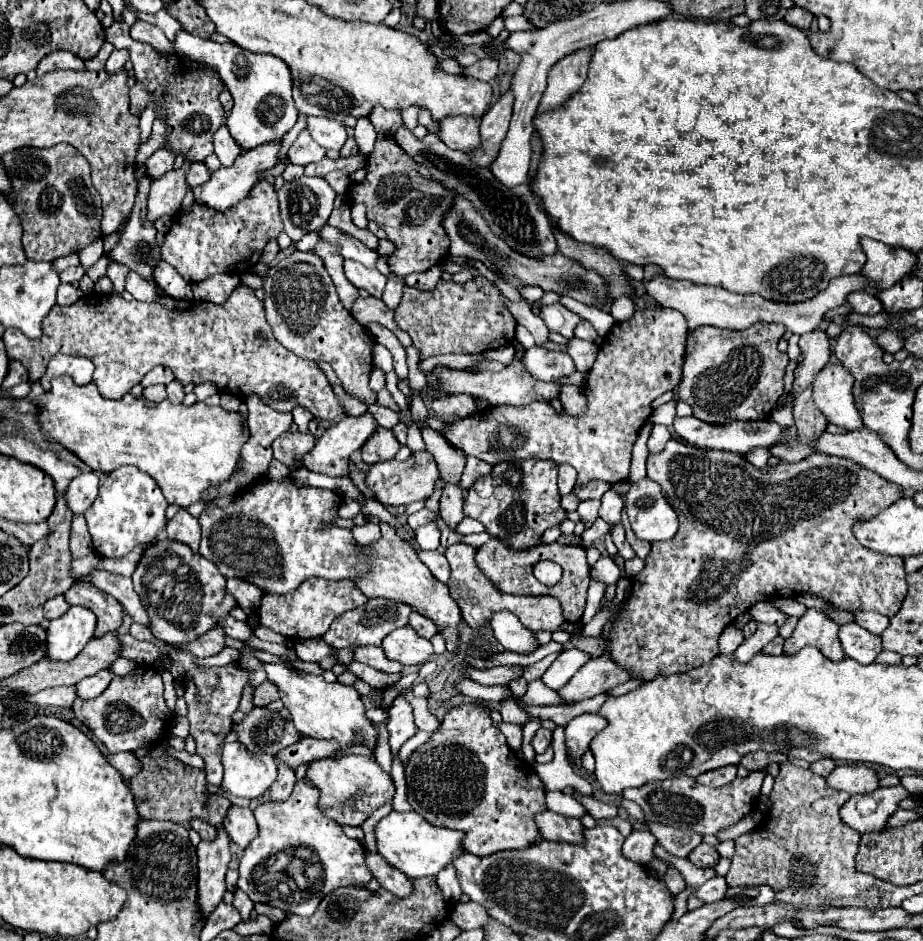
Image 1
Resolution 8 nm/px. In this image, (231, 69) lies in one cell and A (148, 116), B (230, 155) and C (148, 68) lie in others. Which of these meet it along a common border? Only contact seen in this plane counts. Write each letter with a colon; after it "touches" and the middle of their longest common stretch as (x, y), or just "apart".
A: apart
B: touches (233, 138)
C: touches (204, 63)

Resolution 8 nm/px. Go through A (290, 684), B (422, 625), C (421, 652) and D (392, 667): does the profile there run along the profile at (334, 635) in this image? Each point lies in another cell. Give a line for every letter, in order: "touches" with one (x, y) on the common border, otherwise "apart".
A: apart
B: touches (409, 616)
C: touches (392, 631)
D: touches (366, 645)

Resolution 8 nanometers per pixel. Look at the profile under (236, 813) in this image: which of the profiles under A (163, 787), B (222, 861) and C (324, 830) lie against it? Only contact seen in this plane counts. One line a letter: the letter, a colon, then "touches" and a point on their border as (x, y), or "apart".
A: touches (225, 814)
B: touches (226, 833)
C: touches (257, 829)

